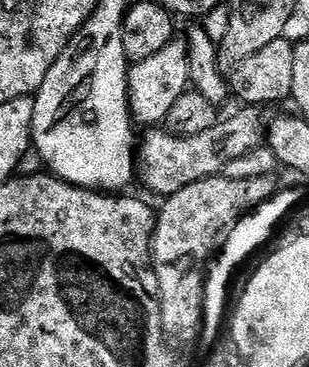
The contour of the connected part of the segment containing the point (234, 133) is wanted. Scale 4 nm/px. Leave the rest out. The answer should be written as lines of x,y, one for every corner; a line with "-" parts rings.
245,106
240,110
242,112
235,113
230,120
222,119
211,130
203,130
203,134
174,136
164,127
150,127
146,131
149,133
142,140
140,137
135,148
135,172
139,184
141,180
147,191
168,198
183,190
183,186
191,186
191,182
222,175
227,162
235,162
235,158
243,158
243,154
251,154
251,150
262,147
267,140
267,120
261,117
262,109

